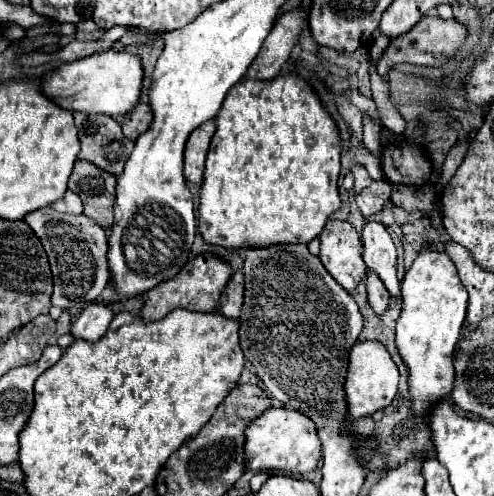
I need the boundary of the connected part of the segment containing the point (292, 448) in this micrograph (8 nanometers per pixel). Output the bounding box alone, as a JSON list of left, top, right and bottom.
[246,408,320,476]

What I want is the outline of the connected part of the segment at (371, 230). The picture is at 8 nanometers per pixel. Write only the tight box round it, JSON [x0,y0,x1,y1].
[362,222,400,298]

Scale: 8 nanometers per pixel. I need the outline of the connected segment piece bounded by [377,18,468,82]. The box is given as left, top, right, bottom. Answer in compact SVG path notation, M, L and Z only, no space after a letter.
M422 18L408 34L402 34L398 38L394 38L388 46L388 50L384 52L377 64L377 72L388 82L386 75L390 67L392 68L396 62L409 62L422 66L442 66L446 64L450 58L456 56L456 52L460 50L460 46L466 42L468 38L468 28L464 24L460 24L458 20L442 20L442 18Z

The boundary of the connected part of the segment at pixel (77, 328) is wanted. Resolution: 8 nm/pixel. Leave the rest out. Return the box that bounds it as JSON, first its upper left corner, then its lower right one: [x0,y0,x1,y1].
[70,302,114,342]

